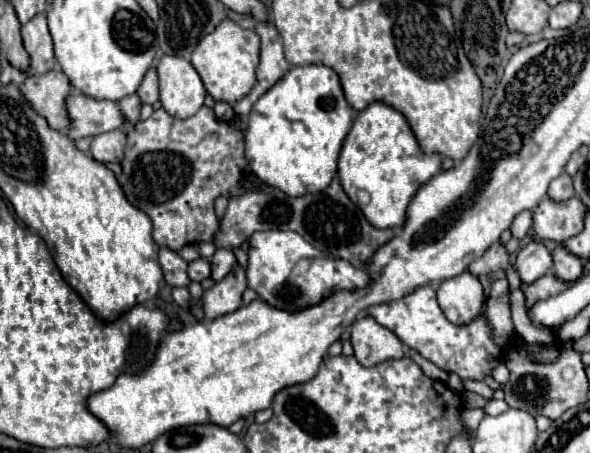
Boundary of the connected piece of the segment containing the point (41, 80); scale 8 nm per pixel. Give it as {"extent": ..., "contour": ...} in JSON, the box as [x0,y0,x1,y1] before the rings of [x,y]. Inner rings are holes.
{"extent":[21,67,71,131],"contour":[[[55,67],[45,75],[29,75],[21,91],[25,101],[47,119],[51,129],[63,131],[71,125],[65,111],[65,97],[71,93],[71,85],[61,69]]]}

